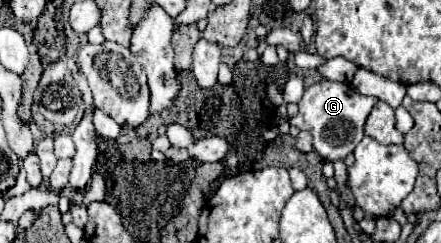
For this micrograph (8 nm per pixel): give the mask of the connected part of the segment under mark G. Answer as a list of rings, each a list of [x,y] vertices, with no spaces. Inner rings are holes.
[[[329,79],[317,81],[305,89],[303,99],[299,101],[299,113],[295,116],[276,116],[275,125],[288,121],[292,126],[305,129],[313,135],[315,151],[327,161],[343,161],[363,137],[363,125],[369,111],[377,103],[375,97],[361,95],[345,83],[335,83]]]

